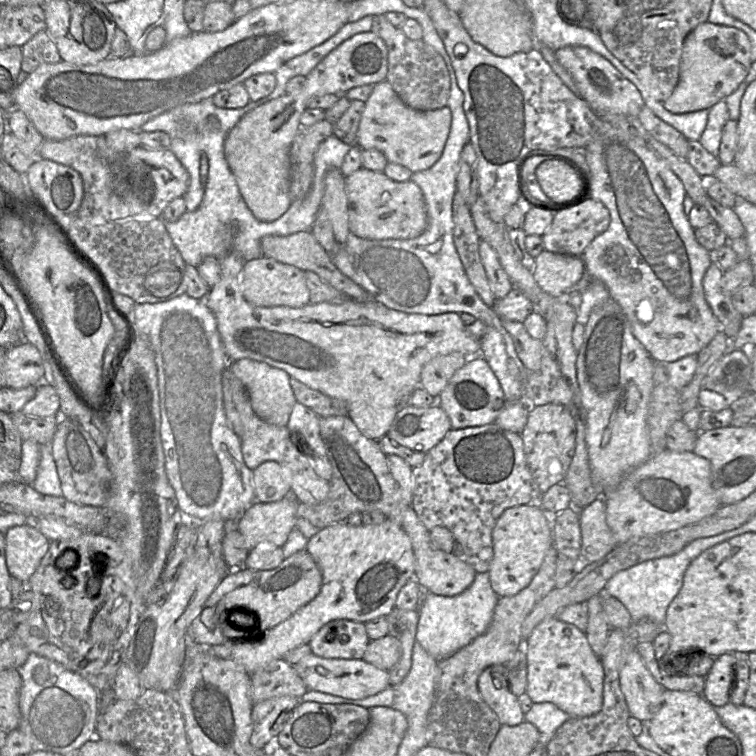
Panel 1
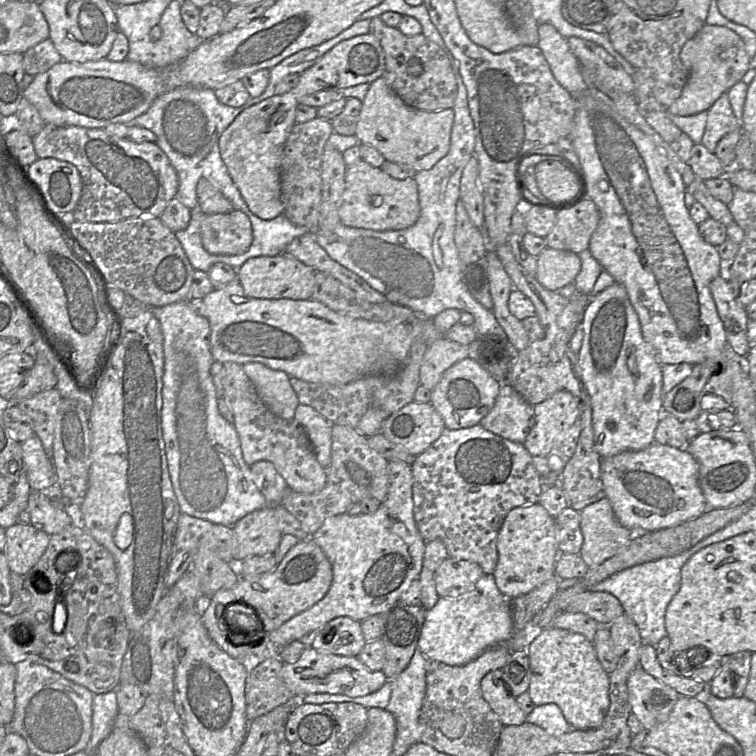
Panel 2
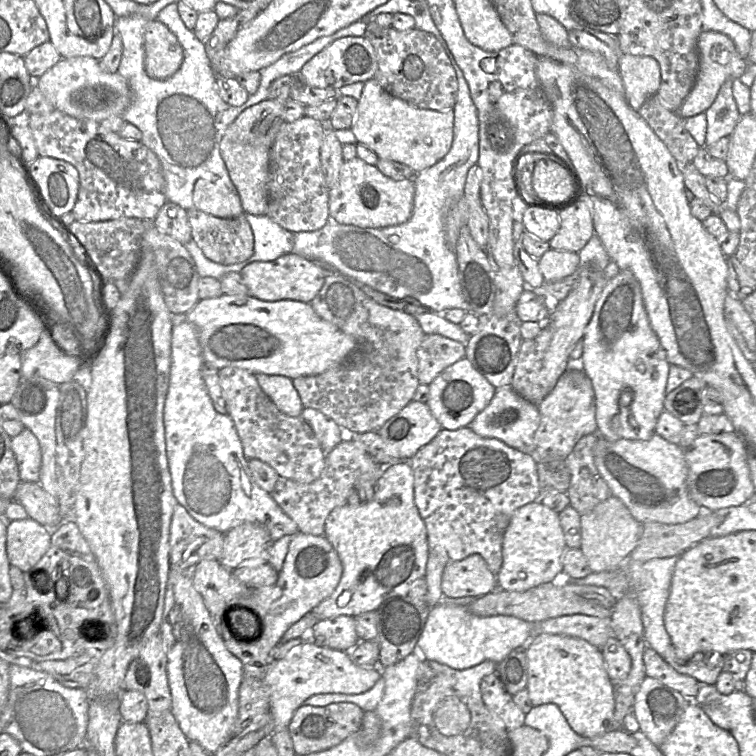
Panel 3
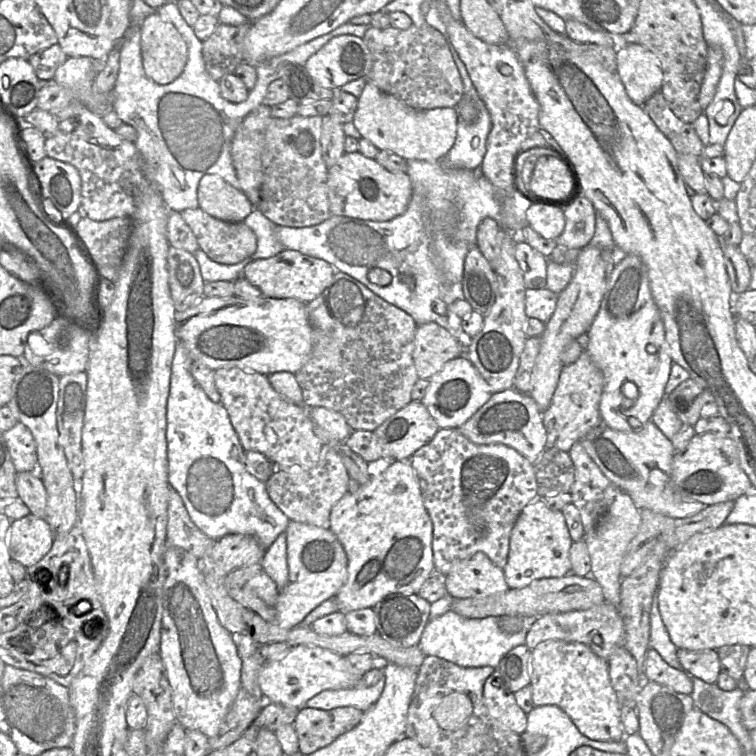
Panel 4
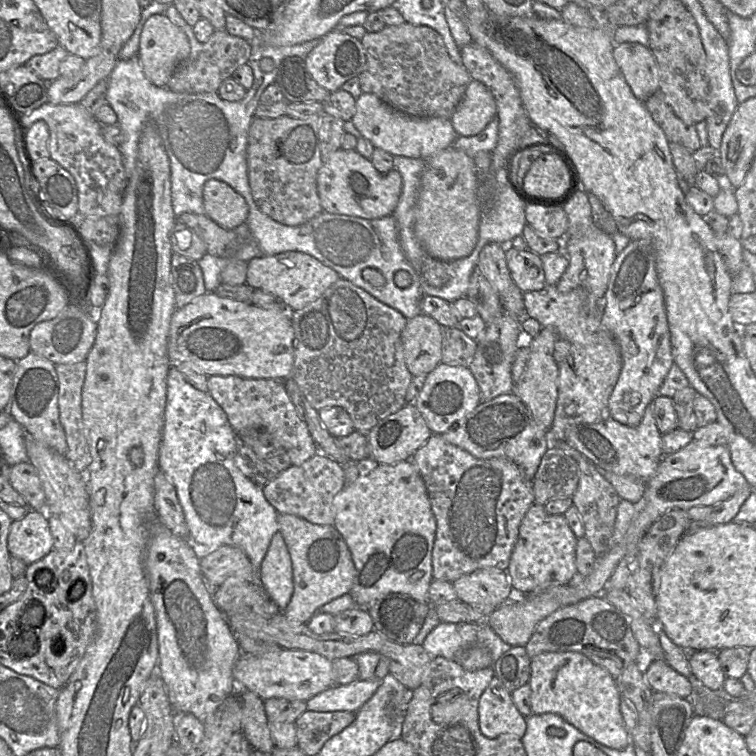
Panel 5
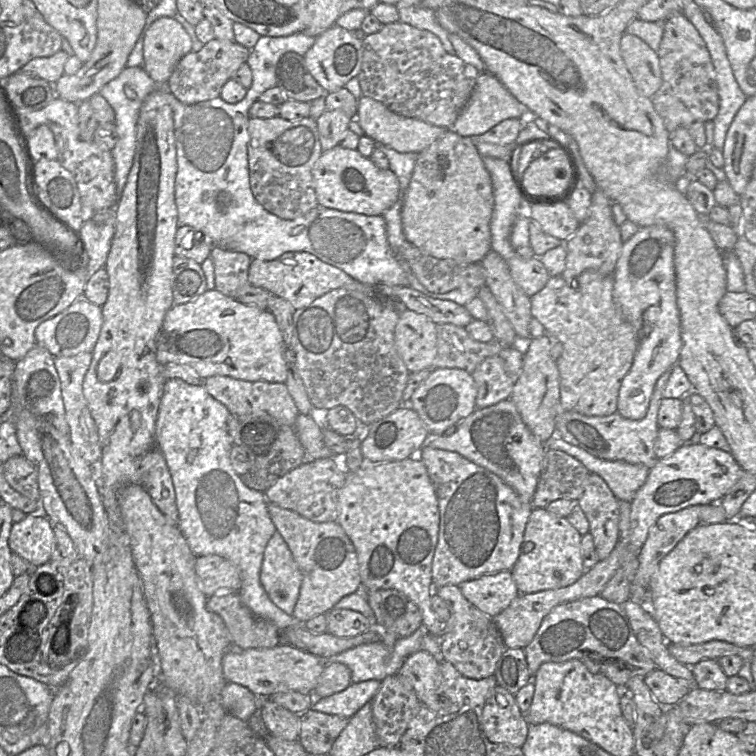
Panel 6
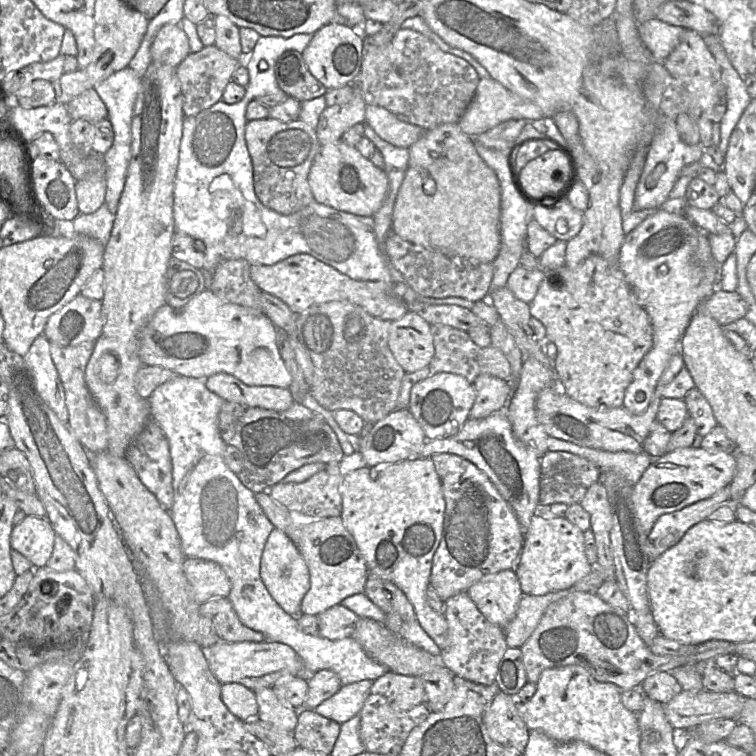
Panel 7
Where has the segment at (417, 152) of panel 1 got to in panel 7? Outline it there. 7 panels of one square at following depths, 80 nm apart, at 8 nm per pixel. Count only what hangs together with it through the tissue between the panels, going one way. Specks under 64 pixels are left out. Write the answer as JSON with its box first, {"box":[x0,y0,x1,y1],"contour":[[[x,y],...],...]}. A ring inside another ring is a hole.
{"box":[365,105,425,148],"contour":[[[375,105],[366,106],[365,123],[383,140],[400,148],[409,148],[425,133],[422,127],[401,121],[387,109]]]}

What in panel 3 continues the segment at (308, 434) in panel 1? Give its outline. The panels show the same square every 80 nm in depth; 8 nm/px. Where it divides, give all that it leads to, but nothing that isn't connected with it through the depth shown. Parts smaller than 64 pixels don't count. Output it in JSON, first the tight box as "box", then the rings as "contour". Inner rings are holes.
{"box":[300,408,343,456],"contour":[[[313,408],[302,409],[300,416],[310,425],[326,456],[343,440],[342,428],[332,419]]]}

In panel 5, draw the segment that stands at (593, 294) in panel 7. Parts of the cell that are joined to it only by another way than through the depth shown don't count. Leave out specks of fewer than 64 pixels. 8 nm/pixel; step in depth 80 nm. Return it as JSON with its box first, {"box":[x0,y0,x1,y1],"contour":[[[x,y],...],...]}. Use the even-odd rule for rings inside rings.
{"box":[524,285,622,442],"contour":[[[546,285],[540,291],[524,293],[525,315],[537,320],[541,326],[553,328],[559,339],[570,343],[567,358],[558,364],[557,401],[552,425],[548,435],[552,442],[565,442],[568,430],[579,424],[593,424],[610,417],[608,401],[622,368],[622,358],[618,343],[602,324],[603,302],[591,295],[584,287],[561,293],[557,285]]]}

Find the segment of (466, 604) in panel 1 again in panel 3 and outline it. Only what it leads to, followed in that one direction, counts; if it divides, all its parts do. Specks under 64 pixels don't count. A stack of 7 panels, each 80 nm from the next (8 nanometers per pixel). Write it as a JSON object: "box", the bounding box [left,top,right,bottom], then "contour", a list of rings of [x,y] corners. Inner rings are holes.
{"box":[417,603,532,670],"contour":[[[438,603],[429,610],[425,626],[417,641],[417,651],[423,659],[464,670],[484,661],[498,664],[514,649],[527,646],[531,637],[532,624],[517,617],[480,617],[472,614],[467,606]]]}

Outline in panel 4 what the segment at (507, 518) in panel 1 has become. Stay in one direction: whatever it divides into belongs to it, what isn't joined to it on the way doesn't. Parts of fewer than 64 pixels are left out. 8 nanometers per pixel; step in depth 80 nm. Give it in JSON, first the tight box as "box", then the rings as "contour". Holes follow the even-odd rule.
{"box":[503,498,571,589],"contour":[[[541,498],[526,505],[510,534],[508,558],[503,573],[510,589],[522,589],[533,581],[571,574],[571,540],[563,513],[550,509]]]}

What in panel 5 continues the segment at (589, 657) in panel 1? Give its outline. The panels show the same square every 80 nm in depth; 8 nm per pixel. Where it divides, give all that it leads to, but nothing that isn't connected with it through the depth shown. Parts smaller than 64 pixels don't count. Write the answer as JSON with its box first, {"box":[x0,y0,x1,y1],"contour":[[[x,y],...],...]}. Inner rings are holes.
{"box":[531,652,630,749],"contour":[[[547,652],[531,659],[531,709],[533,714],[559,715],[583,734],[612,749],[624,749],[630,743],[630,732],[624,726],[620,712],[620,692],[615,678],[580,652]]]}

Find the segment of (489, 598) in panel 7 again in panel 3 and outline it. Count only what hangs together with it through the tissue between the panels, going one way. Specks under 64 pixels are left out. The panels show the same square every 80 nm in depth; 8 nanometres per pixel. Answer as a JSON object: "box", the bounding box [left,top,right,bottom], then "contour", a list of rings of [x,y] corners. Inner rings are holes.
{"box":[441,554,497,598],"contour":[[[479,554],[470,555],[462,560],[449,562],[442,574],[441,591],[443,597],[449,598],[477,598],[487,595],[497,589],[496,575],[493,574],[485,560]]]}

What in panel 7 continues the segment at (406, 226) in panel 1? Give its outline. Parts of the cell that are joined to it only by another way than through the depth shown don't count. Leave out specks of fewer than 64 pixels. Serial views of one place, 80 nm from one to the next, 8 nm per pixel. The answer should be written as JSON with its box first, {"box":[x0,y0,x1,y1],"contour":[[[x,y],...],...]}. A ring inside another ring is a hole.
{"box":[308,141,389,217],"contour":[[[342,141],[321,145],[312,162],[308,183],[316,202],[338,211],[371,217],[383,204],[389,189],[389,180],[386,172],[375,166],[370,159],[365,158],[356,147]]]}

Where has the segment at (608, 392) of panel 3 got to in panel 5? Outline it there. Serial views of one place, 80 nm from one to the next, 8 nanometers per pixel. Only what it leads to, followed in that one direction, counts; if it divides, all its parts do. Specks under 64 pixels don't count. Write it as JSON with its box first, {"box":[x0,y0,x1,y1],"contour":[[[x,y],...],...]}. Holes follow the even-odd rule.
{"box":[602,240,674,426],"contour":[[[632,240],[616,255],[603,299],[602,324],[618,343],[622,358],[621,372],[608,401],[610,417],[637,426],[674,363],[655,252],[647,240]]]}

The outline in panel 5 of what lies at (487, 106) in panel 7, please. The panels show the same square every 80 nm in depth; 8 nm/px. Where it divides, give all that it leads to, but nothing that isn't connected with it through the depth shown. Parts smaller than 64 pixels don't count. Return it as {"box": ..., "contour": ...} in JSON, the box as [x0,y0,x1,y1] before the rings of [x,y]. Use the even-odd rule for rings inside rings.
{"box":[451,80,497,136],"contour":[[[473,80],[451,117],[458,136],[474,136],[482,132],[496,117],[497,106],[491,90]]]}

